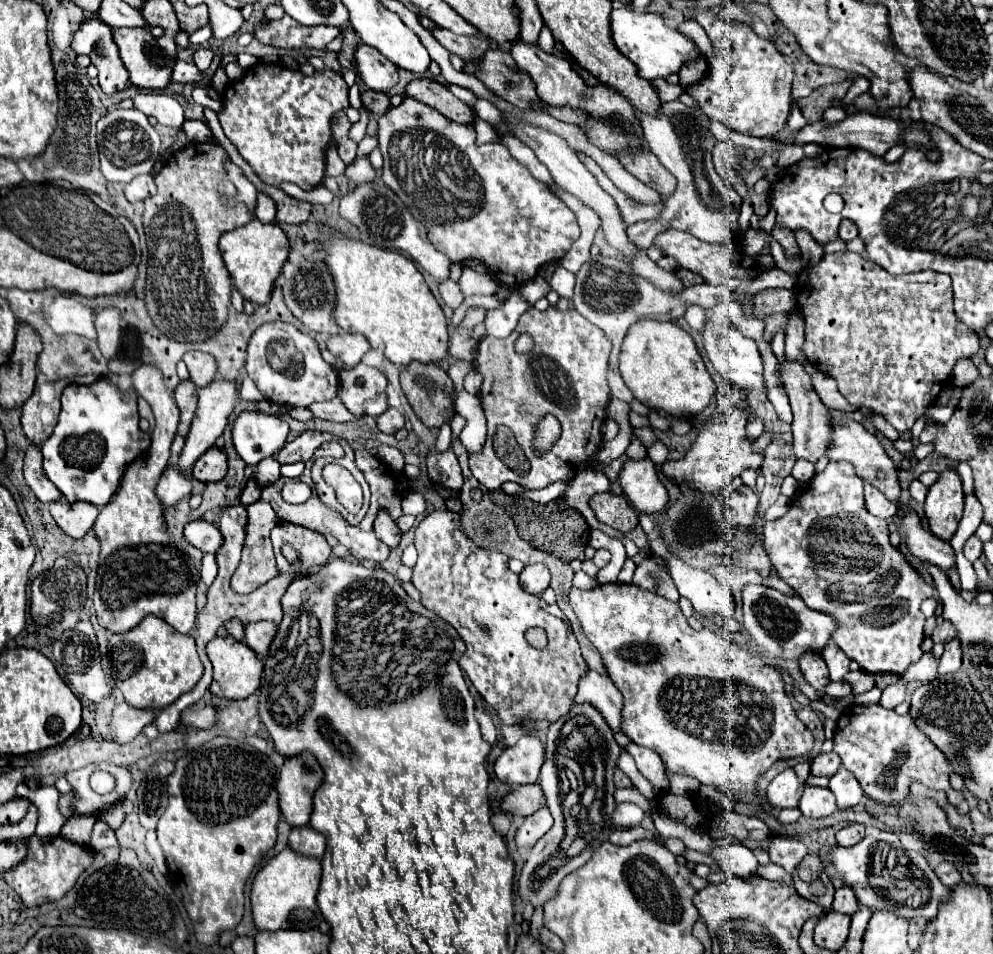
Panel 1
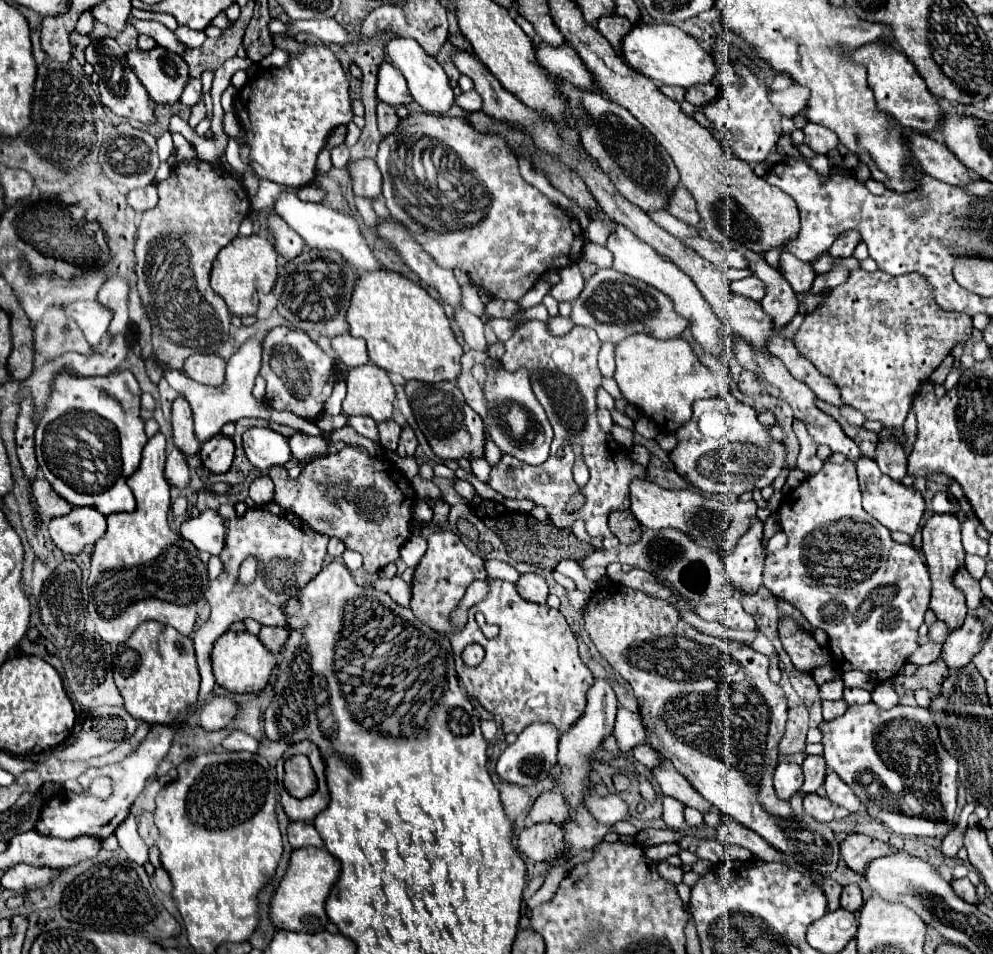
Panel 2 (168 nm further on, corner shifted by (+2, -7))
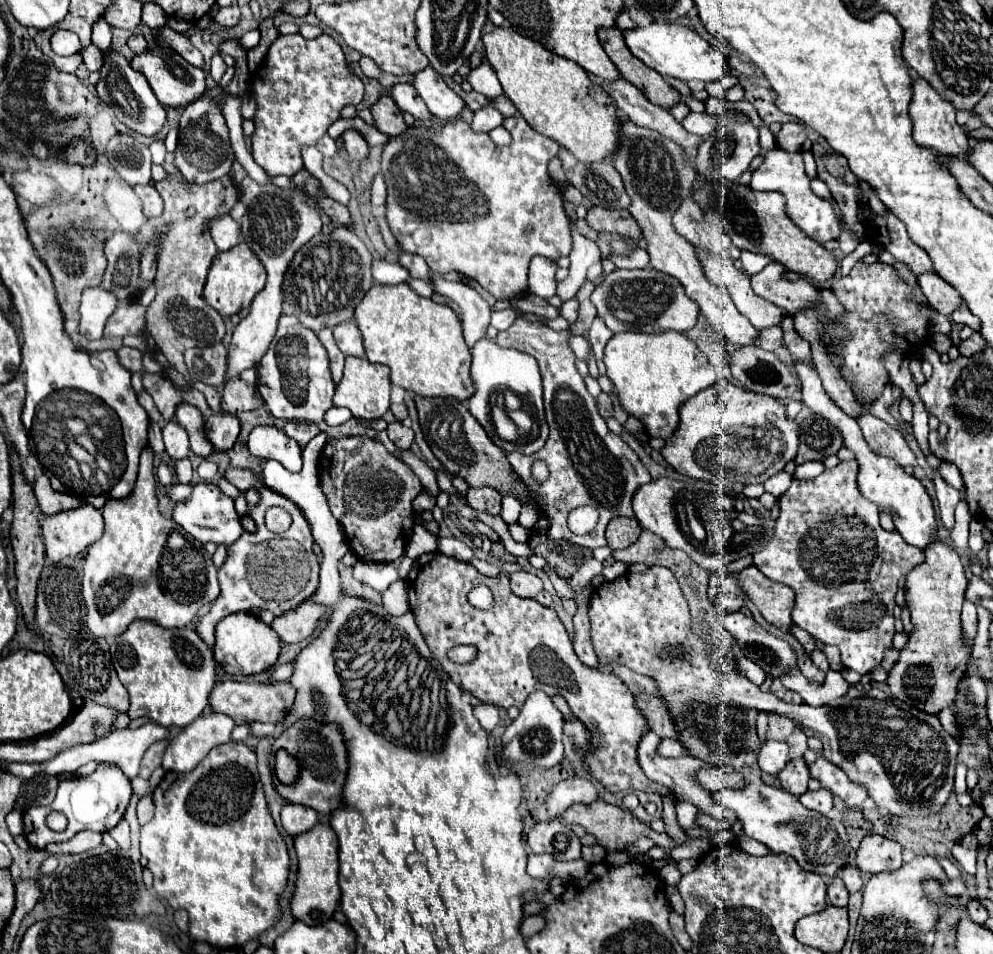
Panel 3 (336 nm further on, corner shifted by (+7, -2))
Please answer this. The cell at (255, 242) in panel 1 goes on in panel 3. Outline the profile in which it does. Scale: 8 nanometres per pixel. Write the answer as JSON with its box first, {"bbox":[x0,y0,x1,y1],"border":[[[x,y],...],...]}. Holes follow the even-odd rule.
{"bbox":[203,243,265,317],"border":[[[239,243],[233,249],[223,251],[213,259],[203,295],[205,295],[205,301],[215,311],[219,311],[221,317],[231,317],[231,315],[237,315],[241,309],[249,307],[257,291],[261,291],[263,287],[265,287],[265,267],[257,263],[257,257],[249,251],[249,247]]]}

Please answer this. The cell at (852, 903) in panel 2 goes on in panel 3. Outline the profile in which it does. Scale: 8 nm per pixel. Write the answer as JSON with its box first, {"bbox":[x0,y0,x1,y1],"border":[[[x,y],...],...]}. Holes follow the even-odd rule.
{"bbox":[841,865,863,893],"border":[[[847,865],[843,871],[841,871],[841,879],[845,881],[849,893],[855,893],[863,887],[863,877],[861,877],[861,871],[855,867],[855,865]]]}

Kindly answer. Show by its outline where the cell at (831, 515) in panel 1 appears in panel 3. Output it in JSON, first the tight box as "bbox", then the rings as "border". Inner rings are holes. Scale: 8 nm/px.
{"bbox":[753,459,925,675],"border":[[[857,459],[841,461],[833,469],[825,469],[815,479],[793,479],[791,487],[779,499],[781,515],[775,525],[775,537],[765,549],[753,555],[753,565],[769,579],[789,585],[795,591],[795,605],[791,609],[793,623],[811,633],[811,637],[823,645],[837,645],[843,665],[867,675],[881,663],[885,647],[893,637],[893,607],[899,581],[917,565],[925,561],[925,555],[915,547],[909,547],[897,531],[885,531],[879,525],[879,507],[867,501],[857,487]]]}

